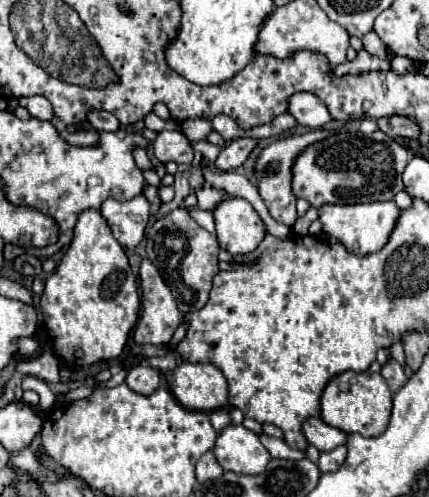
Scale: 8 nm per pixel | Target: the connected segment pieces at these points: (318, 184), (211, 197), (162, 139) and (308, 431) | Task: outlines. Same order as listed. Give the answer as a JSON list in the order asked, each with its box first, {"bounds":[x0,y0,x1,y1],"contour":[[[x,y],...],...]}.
[{"bounds":[292,130,410,208],"contour":[[[376,130],[370,136],[364,136],[360,132],[346,134],[346,136],[330,136],[326,140],[320,140],[312,146],[308,146],[298,158],[292,168],[292,190],[298,198],[306,198],[314,208],[320,208],[320,204],[356,204],[356,202],[376,202],[376,200],[392,200],[400,190],[404,190],[402,184],[402,172],[410,160],[410,152],[400,146],[394,138],[388,134]]]},{"bounds":[196,184,224,210],"contour":[[[204,184],[196,192],[196,196],[198,196],[198,206],[196,208],[200,208],[200,210],[212,210],[224,198],[224,190],[216,190],[210,184]]]},{"bounds":[154,130,194,164],"contour":[[[164,130],[154,140],[154,156],[164,164],[170,160],[176,164],[190,164],[194,158],[194,148],[184,132]]]},{"bounds":[304,418,348,452],"contour":[[[320,418],[306,420],[304,422],[304,434],[306,434],[308,442],[312,446],[316,446],[320,452],[328,452],[328,450],[334,450],[336,446],[346,444],[346,436],[348,436],[344,430],[328,426]]]}]

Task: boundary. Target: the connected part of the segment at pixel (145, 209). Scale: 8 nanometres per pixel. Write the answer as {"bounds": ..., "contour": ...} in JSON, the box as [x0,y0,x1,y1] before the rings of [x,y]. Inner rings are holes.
{"bounds":[100,196,150,250],"contour":[[[136,196],[124,202],[106,200],[100,208],[100,214],[120,246],[134,250],[144,238],[144,230],[150,218],[150,204],[144,196]]]}

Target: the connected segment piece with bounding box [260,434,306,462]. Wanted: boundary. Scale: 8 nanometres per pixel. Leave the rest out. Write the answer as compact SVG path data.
M260 434L260 442L268 448L268 452L274 456L274 458L284 458L284 460L302 460L306 458L304 452L296 452L292 448L288 448L288 444L280 438L274 438L274 436L268 436L268 434Z

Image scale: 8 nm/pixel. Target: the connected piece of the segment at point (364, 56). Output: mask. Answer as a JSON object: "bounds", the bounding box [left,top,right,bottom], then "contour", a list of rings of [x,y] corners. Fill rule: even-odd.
{"bounds":[332,50,391,76],"contour":[[[360,50],[358,52],[358,58],[354,62],[344,62],[344,64],[338,64],[332,70],[334,76],[346,76],[346,74],[360,74],[360,72],[370,72],[370,70],[390,70],[391,65],[386,60],[380,60],[372,54],[368,54],[366,50]]]}

